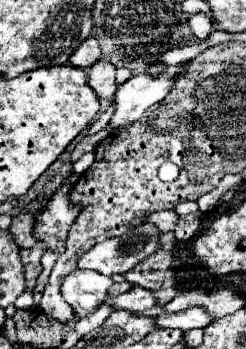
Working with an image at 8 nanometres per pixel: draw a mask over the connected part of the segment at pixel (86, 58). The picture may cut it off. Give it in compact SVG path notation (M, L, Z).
M89 37L89 39L85 39L85 43L81 43L81 45L77 47L77 51L73 51L73 55L69 57L69 63L71 63L73 67L87 69L87 67L91 67L99 57L101 57L99 43L97 43L93 37Z

